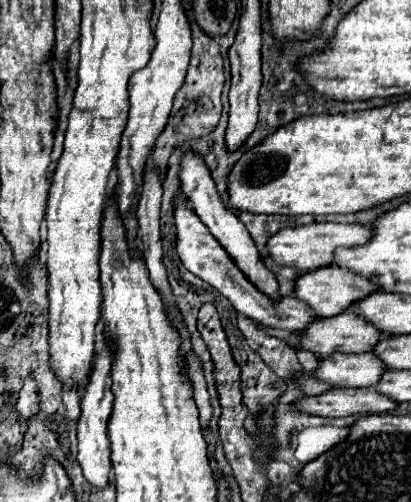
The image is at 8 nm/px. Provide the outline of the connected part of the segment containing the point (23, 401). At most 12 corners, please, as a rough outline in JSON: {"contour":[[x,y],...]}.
{"contour":[[32,376],[20,392],[18,412],[24,418],[40,410],[38,384]]}

